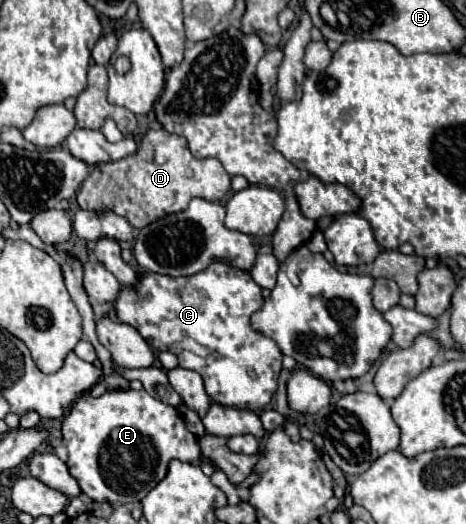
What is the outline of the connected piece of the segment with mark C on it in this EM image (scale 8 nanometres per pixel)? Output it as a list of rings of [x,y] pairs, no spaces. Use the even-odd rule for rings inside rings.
[[[212,262],[208,270],[188,278],[148,272],[138,280],[136,290],[122,288],[114,308],[118,320],[134,326],[154,350],[168,350],[178,356],[182,368],[196,370],[204,378],[212,402],[256,412],[270,402],[282,370],[282,352],[278,346],[250,326],[250,316],[260,310],[262,304],[262,288],[250,274],[226,262]],[[184,338],[214,350],[218,356],[198,356],[184,350],[180,346]]]

